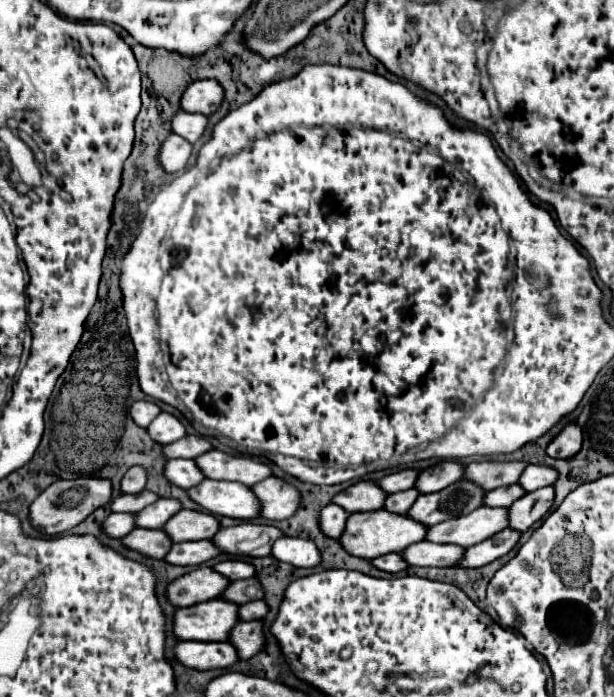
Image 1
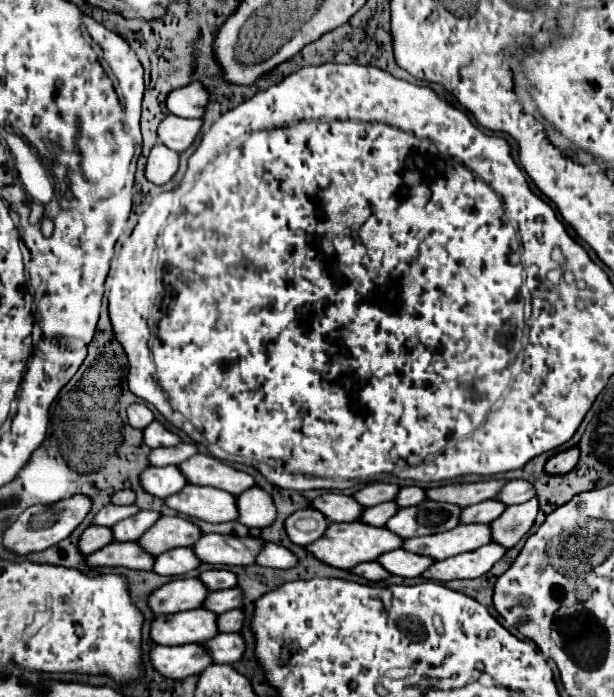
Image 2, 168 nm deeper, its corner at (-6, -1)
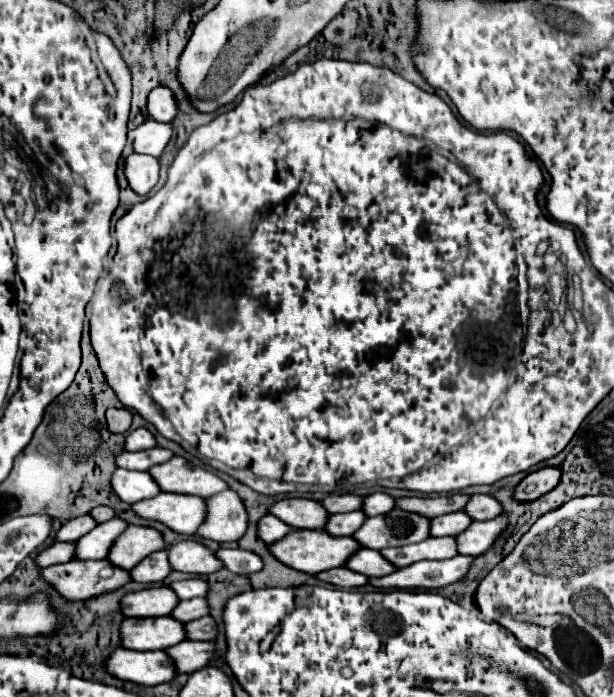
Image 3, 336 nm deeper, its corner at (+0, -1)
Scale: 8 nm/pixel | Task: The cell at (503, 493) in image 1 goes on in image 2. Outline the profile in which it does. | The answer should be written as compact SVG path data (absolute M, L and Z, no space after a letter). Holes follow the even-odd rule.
M493 498L493 500L487 500L487 502L479 502L479 504L475 504L475 506L465 508L465 512L461 514L461 522L465 522L465 524L469 524L469 522L489 524L489 522L493 522L495 518L499 518L505 508L507 508L507 504L497 502L495 498Z

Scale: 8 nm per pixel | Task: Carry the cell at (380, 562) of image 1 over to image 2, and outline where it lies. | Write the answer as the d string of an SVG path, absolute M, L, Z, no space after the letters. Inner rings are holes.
M363 562L363 564L357 564L357 568L353 568L355 574L367 578L367 580L387 580L391 574L389 570L385 570L379 562Z

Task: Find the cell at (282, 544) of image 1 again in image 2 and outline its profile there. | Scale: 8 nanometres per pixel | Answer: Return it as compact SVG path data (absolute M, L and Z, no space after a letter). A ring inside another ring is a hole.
M269 542L261 550L261 556L257 556L257 564L273 566L273 568L295 568L299 564L299 558L289 548L285 548L283 544Z

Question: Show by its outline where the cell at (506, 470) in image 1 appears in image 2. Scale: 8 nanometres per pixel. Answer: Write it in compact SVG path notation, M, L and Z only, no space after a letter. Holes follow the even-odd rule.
M495 478L479 480L479 482L453 482L453 484L429 488L427 498L461 504L461 508L467 508L471 504L495 498L505 484L507 484L507 480L495 480Z

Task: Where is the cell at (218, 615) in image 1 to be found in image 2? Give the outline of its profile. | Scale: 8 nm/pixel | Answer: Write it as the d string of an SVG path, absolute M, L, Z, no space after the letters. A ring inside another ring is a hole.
M207 608L157 616L151 624L151 638L161 646L203 644L219 634L217 614Z

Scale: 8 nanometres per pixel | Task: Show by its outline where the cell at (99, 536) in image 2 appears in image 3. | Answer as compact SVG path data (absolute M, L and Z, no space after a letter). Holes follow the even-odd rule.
M51 544L45 550L41 550L35 558L35 566L37 568L47 568L53 564L63 564L71 560L71 548L75 548L73 544Z

